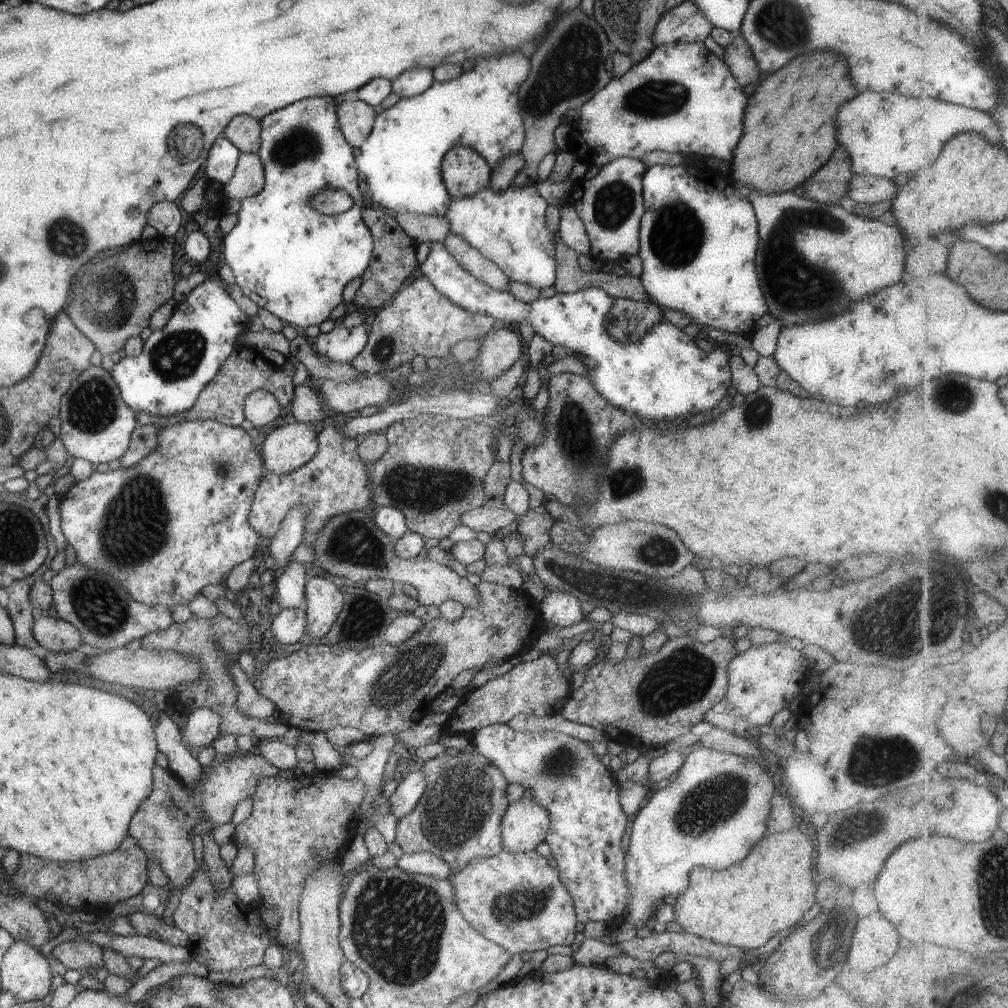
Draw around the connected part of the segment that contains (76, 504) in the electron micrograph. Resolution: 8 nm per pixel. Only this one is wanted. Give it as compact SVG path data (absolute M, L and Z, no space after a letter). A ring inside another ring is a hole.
M182 421L170 426L160 427L157 434L159 438L156 448L138 461L134 466L120 467L115 471L107 473L93 472L86 480L76 483L60 497L61 529L67 540L74 548L78 562L86 568L110 575L116 582L119 582L134 600L142 602L151 607L168 607L173 610L175 606L188 605L188 603L201 593L204 586L208 584L222 583L227 579L229 572L235 566L242 564L245 560L254 557L256 545L260 537L249 523L251 506L255 492L265 475L266 468L259 451L258 440L254 440L248 431L241 427L229 427L218 421Z

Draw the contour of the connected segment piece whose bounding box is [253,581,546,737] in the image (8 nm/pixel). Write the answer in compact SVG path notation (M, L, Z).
M481 581L477 589L477 597L481 598L479 604L474 608L465 608L462 618L456 622L448 622L442 616L432 621L425 620L422 629L397 645L385 642L380 646L354 650L342 650L338 646L302 646L289 656L270 662L262 672L258 672L260 676L257 676L253 685L279 708L280 722L288 728L295 726L301 731L325 733L336 726L350 726L370 737L385 732L402 732L431 712L435 702L460 672L472 669L480 671L491 660L506 660L521 655L544 632L546 620L538 604L525 592L488 581Z

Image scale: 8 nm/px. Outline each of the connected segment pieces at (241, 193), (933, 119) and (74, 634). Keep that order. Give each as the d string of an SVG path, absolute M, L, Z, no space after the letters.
M241 153L232 178L223 185L223 194L244 201L258 194L265 185L265 168L257 153Z
M862 92L840 106L834 118L837 130L837 142L845 148L851 159L851 169L854 175L874 175L880 178L896 178L898 174L910 174L924 164L936 164L942 156L946 144L962 134L962 132L980 132L993 145L1005 146L1001 124L989 112L978 112L966 106L948 104L944 100L916 100L888 92Z
M47 613L36 617L33 622L33 635L42 650L55 653L76 651L83 643L80 631L73 624L50 617Z

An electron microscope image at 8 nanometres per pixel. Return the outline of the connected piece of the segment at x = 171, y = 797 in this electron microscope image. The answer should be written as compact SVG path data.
M238 752L215 767L212 764L204 768L200 774L203 777L188 788L168 767L155 766L152 794L140 803L132 817L128 834L137 840L148 859L162 867L169 878L169 888L182 890L200 866L194 857L194 834L203 827L212 830L230 822L238 802L245 798L253 799L256 783L266 777L276 777L279 770L262 755Z

